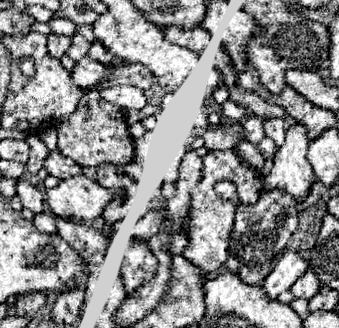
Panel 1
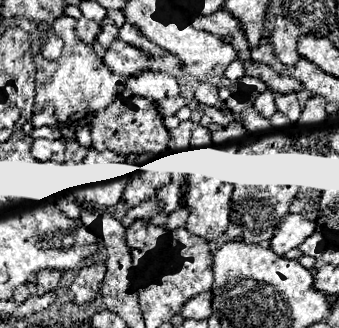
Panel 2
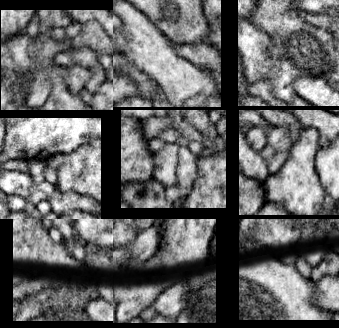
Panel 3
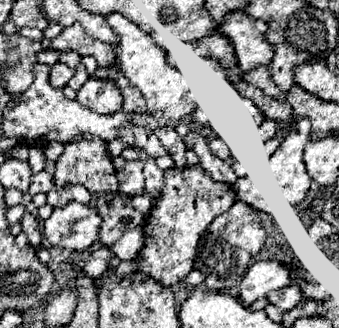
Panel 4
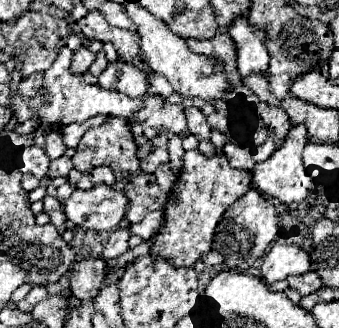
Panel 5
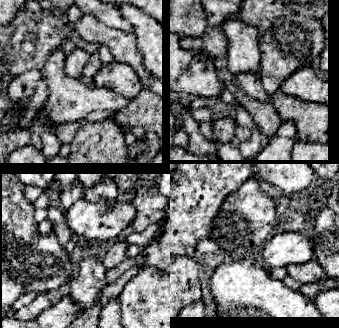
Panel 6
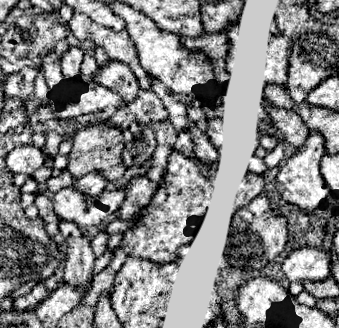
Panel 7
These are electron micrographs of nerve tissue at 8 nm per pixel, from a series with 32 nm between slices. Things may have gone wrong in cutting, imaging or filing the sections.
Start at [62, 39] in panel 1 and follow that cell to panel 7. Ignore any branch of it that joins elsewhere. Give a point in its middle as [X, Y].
[70, 63]

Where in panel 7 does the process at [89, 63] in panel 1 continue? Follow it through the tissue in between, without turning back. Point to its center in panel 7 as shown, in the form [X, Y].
[119, 77]

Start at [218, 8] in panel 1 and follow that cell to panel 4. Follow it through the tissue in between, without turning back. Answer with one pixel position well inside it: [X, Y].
[247, 35]

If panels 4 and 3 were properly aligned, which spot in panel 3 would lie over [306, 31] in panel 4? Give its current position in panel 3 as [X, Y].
[308, 51]

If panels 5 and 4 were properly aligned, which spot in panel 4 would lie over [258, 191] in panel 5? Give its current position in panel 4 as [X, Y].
[243, 204]

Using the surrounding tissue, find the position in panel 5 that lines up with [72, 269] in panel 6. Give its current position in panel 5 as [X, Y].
[71, 260]

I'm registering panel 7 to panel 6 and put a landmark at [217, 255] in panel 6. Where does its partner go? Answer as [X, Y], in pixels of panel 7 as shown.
[235, 272]

